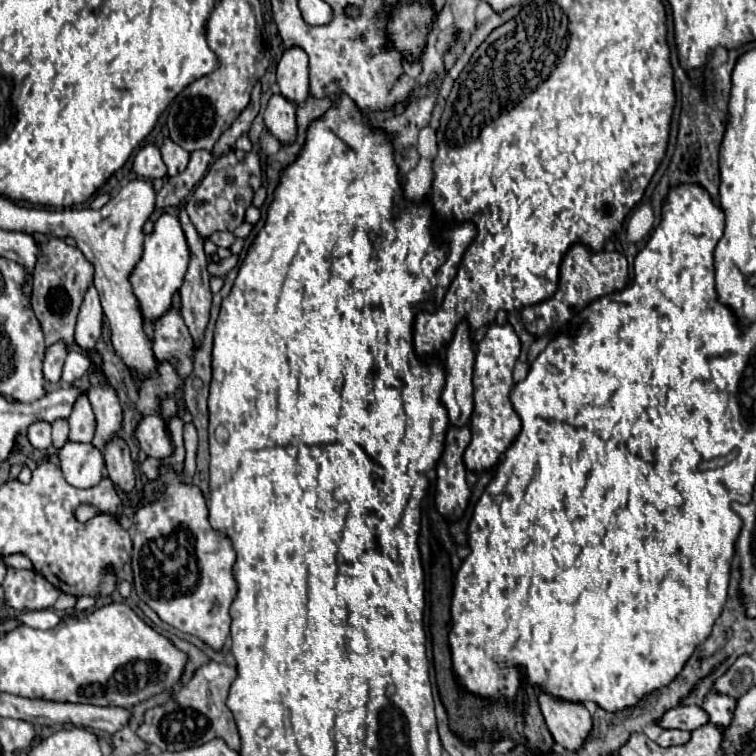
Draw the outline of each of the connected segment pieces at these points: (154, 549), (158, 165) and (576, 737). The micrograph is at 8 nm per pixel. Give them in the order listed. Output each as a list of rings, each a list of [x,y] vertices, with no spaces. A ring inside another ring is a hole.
[[[162,468],[160,478],[156,482],[148,482],[146,494],[150,490],[156,490],[158,486],[166,486],[164,492],[158,496],[156,504],[140,508],[134,518],[134,550],[132,550],[132,568],[134,568],[134,588],[142,602],[146,602],[162,622],[174,626],[180,632],[192,634],[200,638],[206,646],[220,652],[230,636],[230,604],[236,598],[236,578],[234,578],[234,562],[236,554],[228,542],[228,538],[218,536],[210,522],[208,522],[208,508],[206,500],[200,492],[200,488],[192,484],[184,484],[180,480],[180,474]]]
[[[152,144],[142,146],[134,158],[134,172],[144,180],[160,180],[166,176],[166,166],[162,162],[160,150]]]
[[[540,694],[538,702],[554,740],[562,748],[578,752],[592,734],[592,716],[586,706],[560,702],[548,694]]]

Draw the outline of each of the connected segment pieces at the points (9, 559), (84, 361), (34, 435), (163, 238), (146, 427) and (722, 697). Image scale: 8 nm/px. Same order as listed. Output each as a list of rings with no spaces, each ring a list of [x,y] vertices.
[[[12,554],[12,556],[6,556],[4,558],[4,562],[6,564],[10,564],[10,566],[14,566],[14,568],[32,568],[32,562],[30,562],[30,558],[28,556],[24,556],[24,554]]]
[[[70,352],[66,356],[66,362],[64,362],[64,370],[62,370],[62,380],[72,384],[74,380],[82,378],[84,374],[88,374],[90,370],[90,358],[82,352]]]
[[[36,422],[28,428],[28,440],[34,448],[38,450],[46,450],[52,446],[52,438],[50,438],[50,426],[46,422]]]
[[[162,214],[156,220],[154,230],[146,236],[142,258],[140,258],[140,262],[136,262],[136,266],[128,278],[146,324],[156,322],[170,310],[172,296],[182,286],[186,268],[188,268],[188,260],[190,260],[190,252],[188,252],[188,244],[186,244],[186,238],[184,238],[178,218],[170,216],[170,214]]]
[[[144,416],[136,430],[140,448],[152,458],[168,458],[174,452],[168,426],[160,416]]]
[[[712,692],[712,694],[708,694],[704,698],[702,708],[708,712],[712,724],[728,726],[728,722],[732,722],[732,710],[736,708],[736,700],[734,698],[728,698],[726,694]]]

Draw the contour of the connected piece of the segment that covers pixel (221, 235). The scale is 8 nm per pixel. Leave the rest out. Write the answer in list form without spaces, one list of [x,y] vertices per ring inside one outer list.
[[[216,232],[210,236],[210,240],[216,244],[216,246],[222,246],[222,248],[230,248],[236,240],[236,236],[232,232]]]

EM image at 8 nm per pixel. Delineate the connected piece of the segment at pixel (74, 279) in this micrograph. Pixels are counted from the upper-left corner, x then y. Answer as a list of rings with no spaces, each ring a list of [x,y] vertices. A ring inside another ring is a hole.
[[[52,238],[40,244],[40,258],[34,270],[34,290],[32,290],[32,310],[40,322],[40,328],[46,338],[46,348],[52,342],[68,342],[74,344],[74,326],[78,318],[78,308],[84,300],[84,290],[92,284],[94,268],[84,258],[78,248],[68,246],[60,238]]]

